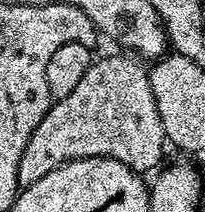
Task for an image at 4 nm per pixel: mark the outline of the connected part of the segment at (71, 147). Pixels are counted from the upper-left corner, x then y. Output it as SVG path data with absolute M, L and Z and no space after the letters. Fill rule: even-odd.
M119 55L123 56L103 56L100 60L98 57L91 63L89 70L85 70L85 78L81 78L80 84L66 98L52 103L45 118L41 118L37 130L33 130L33 138L29 138L25 151L21 153L21 166L17 166L20 189L33 186L33 182L45 178L45 174L53 174L53 170L69 162L85 158L104 156L121 162L140 174L147 174L150 168L158 169L164 163L165 137L161 114L157 114L157 102L153 102L153 86L148 69L130 55Z

